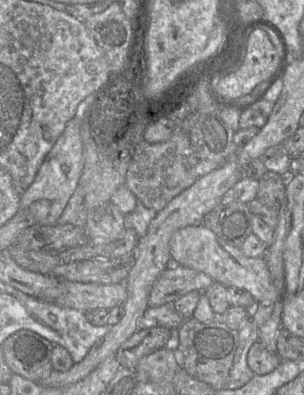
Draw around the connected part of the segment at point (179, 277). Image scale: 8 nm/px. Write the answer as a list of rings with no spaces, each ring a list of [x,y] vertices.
[[[171,259],[170,266],[159,275],[151,289],[148,306],[173,303],[193,291],[205,292],[213,282],[208,275],[172,262]]]

